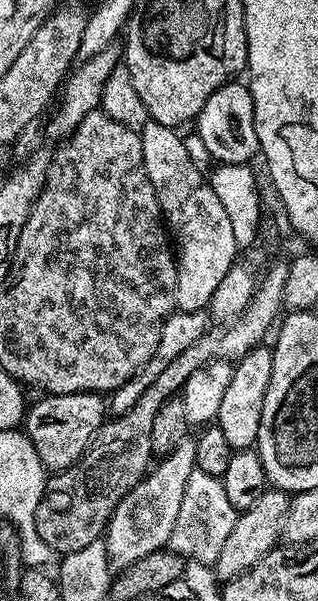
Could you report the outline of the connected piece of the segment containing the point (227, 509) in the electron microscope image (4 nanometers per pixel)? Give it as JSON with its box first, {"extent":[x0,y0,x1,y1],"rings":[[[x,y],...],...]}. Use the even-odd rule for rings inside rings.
{"extent":[168,470,237,565],"rings":[[[194,470],[186,482],[182,505],[179,507],[178,518],[175,519],[174,530],[168,543],[169,549],[187,561],[215,565],[227,535],[234,528],[237,515],[236,508],[232,507],[226,498],[223,481],[219,477]]]}

